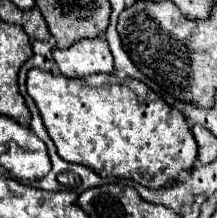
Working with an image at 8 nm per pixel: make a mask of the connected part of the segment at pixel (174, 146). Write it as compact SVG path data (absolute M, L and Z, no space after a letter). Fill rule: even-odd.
M32 68L26 80L28 94L36 102L48 136L52 138L58 156L66 162L82 164L92 168L102 178L108 176L122 176L130 178L146 188L158 190L178 182L180 172L192 170L196 162L196 142L190 134L186 118L180 110L168 106L164 100L158 98L144 82L132 78L120 78L116 74L94 74L88 78L72 80L62 74L52 74L46 70Z

